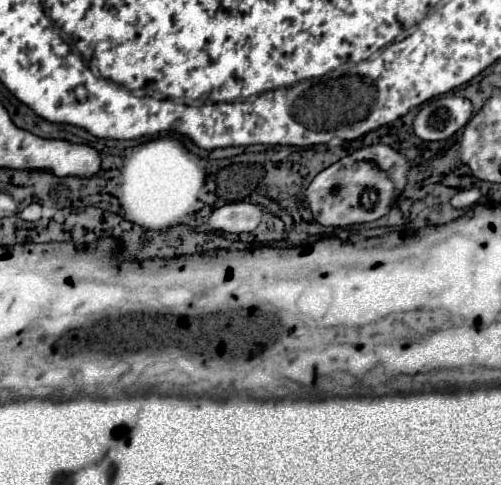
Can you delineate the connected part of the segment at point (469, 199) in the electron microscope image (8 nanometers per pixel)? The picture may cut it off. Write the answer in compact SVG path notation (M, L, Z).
M474 187L474 189L468 189L468 191L456 193L450 203L452 203L452 207L456 207L456 209L468 209L468 207L476 205L478 199L480 199L480 191Z

